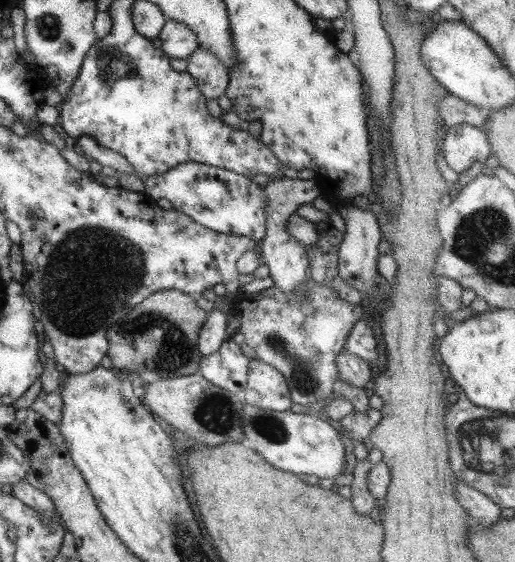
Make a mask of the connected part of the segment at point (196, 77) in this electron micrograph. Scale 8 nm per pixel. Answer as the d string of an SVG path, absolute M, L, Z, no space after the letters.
M199 46L186 60L186 72L207 100L218 99L226 93L230 75L227 67L215 57L215 53Z

